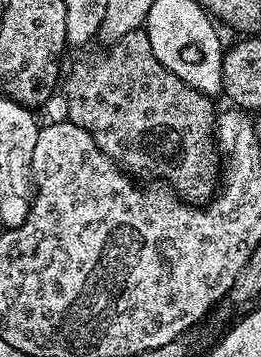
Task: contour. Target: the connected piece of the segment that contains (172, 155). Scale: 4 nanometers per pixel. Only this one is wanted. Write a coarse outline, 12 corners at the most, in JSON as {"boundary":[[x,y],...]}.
{"boundary":[[144,28],[64,74],[68,120],[130,177],[219,189],[218,110]]}

